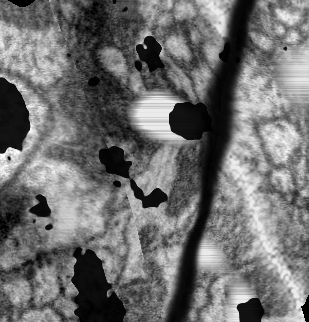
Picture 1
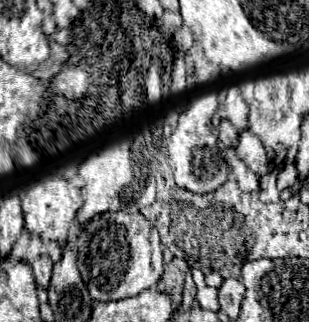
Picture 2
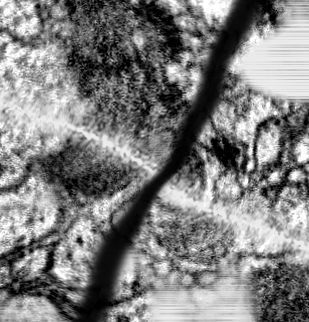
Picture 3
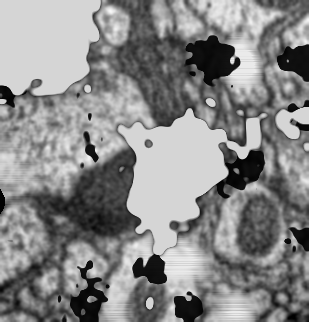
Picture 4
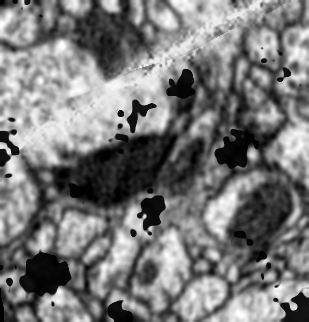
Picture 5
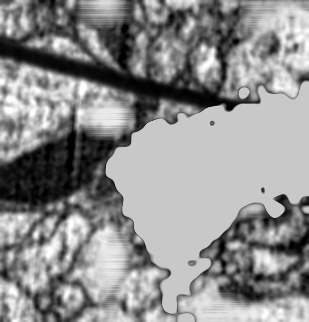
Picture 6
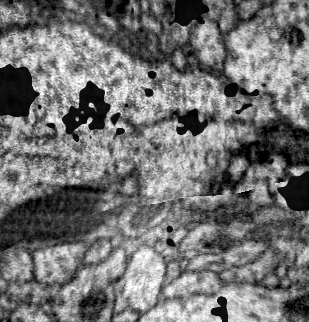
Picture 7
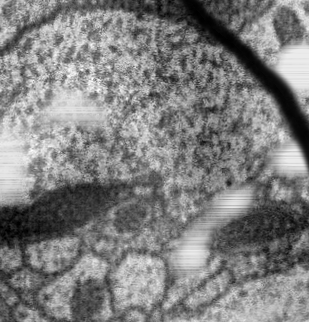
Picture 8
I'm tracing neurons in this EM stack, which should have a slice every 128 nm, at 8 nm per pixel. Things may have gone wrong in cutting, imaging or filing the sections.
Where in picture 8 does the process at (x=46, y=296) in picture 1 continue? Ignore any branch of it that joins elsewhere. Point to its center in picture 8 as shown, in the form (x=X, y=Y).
(x=7, y=259)

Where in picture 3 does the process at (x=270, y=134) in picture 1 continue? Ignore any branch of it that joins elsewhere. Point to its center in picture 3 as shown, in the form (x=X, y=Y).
(x=271, y=140)

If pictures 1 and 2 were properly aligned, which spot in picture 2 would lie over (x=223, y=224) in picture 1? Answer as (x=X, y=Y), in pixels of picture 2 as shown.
(x=222, y=215)

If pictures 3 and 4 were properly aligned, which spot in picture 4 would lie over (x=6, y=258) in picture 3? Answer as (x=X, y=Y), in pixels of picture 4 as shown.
(x=27, y=275)

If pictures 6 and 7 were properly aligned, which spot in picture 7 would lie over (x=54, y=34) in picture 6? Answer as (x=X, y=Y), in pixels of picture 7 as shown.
(x=53, y=29)

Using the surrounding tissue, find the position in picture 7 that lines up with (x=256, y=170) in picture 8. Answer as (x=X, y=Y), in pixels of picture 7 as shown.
(x=227, y=187)

